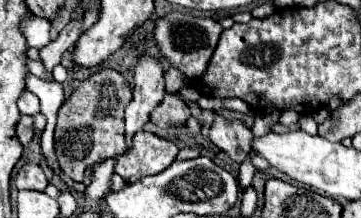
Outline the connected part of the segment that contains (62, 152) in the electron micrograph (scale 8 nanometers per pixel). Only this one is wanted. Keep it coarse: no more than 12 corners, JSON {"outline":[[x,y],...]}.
{"outline":[[114,69],[84,79],[58,111],[62,171],[84,181],[128,149],[132,99]]}

